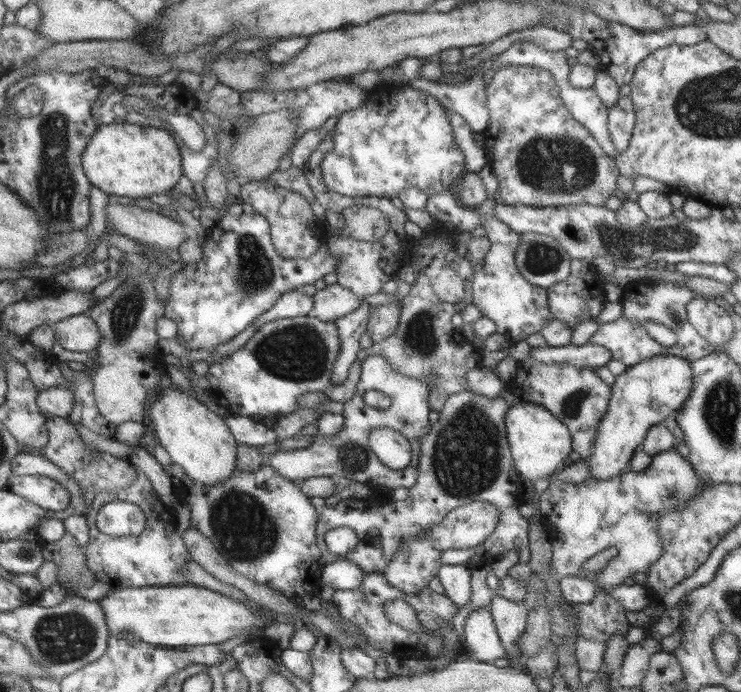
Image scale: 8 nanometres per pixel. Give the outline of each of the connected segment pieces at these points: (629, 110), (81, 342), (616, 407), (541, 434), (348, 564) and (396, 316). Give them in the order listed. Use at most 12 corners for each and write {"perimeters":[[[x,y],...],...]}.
{"perimeters":[[[630,95],[609,108],[608,131],[618,153],[637,122]],[[85,314],[52,325],[58,342],[72,352],[98,348],[100,331]],[[658,354],[615,378],[587,459],[629,469],[648,429],[690,397],[690,363]],[[516,399],[505,420],[515,468],[550,477],[573,450],[569,428]],[[340,557],[324,564],[320,585],[352,590],[365,573],[355,562]],[[396,300],[370,307],[367,332],[374,343],[394,334]]]}

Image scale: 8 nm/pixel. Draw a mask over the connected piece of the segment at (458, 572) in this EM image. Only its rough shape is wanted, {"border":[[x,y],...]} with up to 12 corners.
{"border":[[442,565],[438,578],[459,608],[470,602],[471,568]]}

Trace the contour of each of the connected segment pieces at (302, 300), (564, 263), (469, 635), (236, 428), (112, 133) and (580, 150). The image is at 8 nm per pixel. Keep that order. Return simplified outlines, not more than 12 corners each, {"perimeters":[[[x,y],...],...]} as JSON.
{"perimeters":[[[301,288],[283,294],[250,325],[311,315],[314,297]],[[521,234],[515,262],[528,282],[548,288],[571,274],[555,238]],[[488,608],[466,620],[463,649],[494,665],[508,658]],[[226,415],[236,442],[264,446],[277,432],[252,418]],[[100,124],[84,173],[108,195],[173,192],[183,161],[167,130]],[[502,67],[481,135],[499,202],[600,207],[615,158],[552,72]]]}

